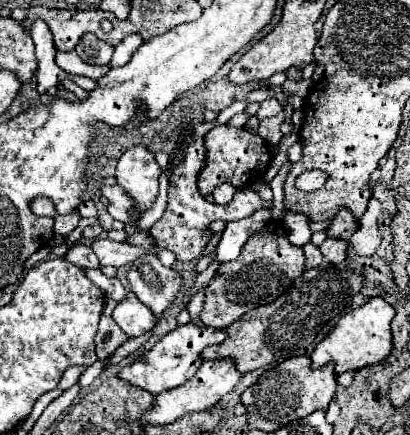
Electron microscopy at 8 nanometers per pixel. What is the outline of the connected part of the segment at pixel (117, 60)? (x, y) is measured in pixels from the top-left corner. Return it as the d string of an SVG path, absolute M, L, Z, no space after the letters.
M139 34L128 35L115 47L111 59L111 67L120 67L129 62L134 52L136 52L143 42Z

